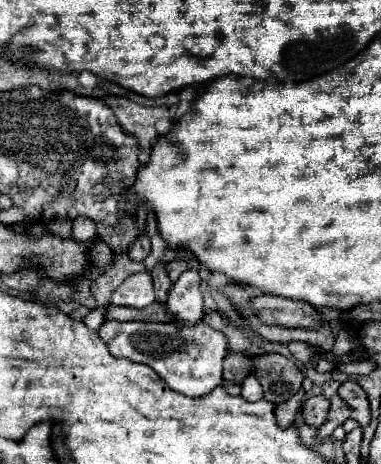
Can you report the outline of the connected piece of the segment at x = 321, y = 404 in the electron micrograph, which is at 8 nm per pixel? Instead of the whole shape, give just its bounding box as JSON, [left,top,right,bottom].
[301,396,329,428]

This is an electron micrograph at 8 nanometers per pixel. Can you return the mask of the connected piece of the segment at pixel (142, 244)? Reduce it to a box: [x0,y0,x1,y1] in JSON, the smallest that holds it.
[129,234,149,262]

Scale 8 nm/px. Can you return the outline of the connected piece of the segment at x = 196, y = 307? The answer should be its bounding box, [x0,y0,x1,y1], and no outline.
[167,270,203,326]

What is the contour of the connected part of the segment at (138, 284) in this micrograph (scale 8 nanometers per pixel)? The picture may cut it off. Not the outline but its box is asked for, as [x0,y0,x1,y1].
[111,272,155,308]

